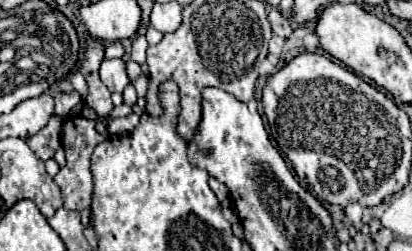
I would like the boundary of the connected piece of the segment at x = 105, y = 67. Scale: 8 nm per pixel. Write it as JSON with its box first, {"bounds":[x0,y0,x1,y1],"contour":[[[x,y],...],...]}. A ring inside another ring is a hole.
{"bounds":[101,59,131,93],"contour":[[[105,59],[101,63],[101,81],[111,93],[123,93],[127,85],[131,85],[131,79],[125,69],[123,59]]]}

